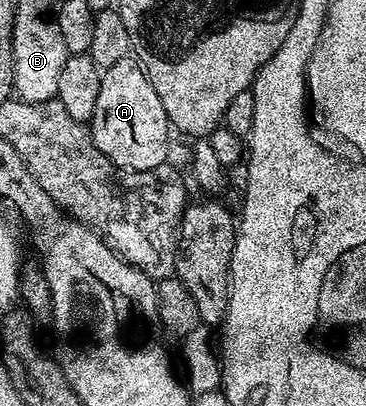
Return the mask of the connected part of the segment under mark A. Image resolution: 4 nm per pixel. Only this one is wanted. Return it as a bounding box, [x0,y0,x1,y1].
[89,60,169,172]

